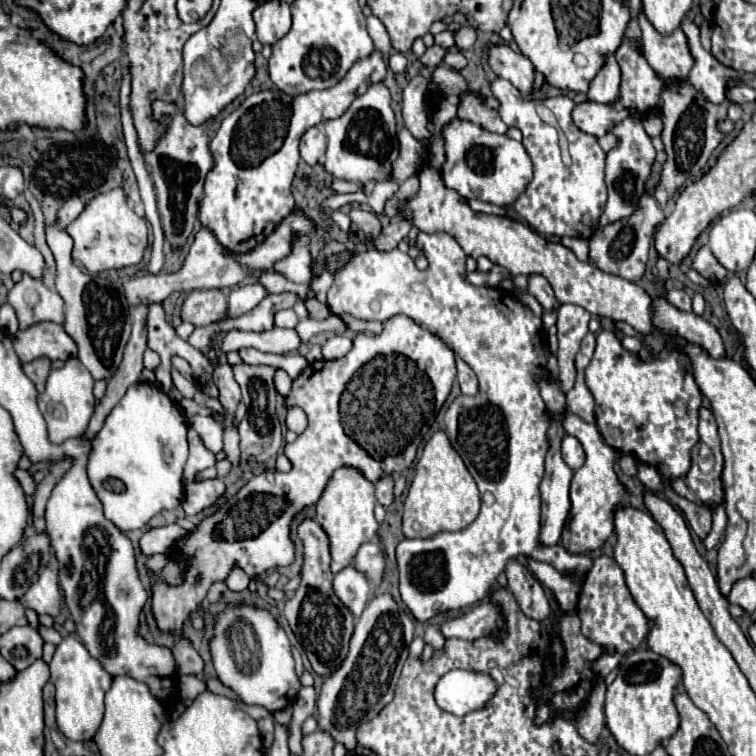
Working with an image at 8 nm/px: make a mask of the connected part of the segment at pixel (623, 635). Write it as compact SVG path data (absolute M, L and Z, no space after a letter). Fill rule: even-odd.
M611 556L595 558L591 570L585 574L577 600L577 616L581 618L583 636L599 644L607 654L627 654L629 650L635 650L651 630L647 616L637 606L625 584L621 566Z

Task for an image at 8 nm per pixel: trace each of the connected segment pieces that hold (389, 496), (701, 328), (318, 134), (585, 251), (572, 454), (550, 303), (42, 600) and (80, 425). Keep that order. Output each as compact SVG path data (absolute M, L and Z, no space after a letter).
M383 474L375 482L375 494L383 506L389 506L393 502L393 476L391 474Z
M655 298L653 320L663 334L679 334L681 338L687 338L689 342L703 346L703 350L707 350L713 358L725 356L725 346L717 328L701 316L693 312L681 312L665 298Z
M313 126L313 128L309 128L305 134L303 134L303 138L301 138L301 146L299 146L299 150L301 150L301 158L307 162L307 164L317 164L319 162L319 158L325 154L325 134L323 134L323 130L319 128L319 126Z
M565 236L561 238L560 243L571 249L579 260L589 260L589 247L586 239Z
M565 436L561 450L563 450L563 460L565 460L565 464L567 464L571 470L577 470L579 466L583 466L583 462L585 462L585 452L583 452L583 446L579 444L577 438Z
M531 274L529 276L529 288L527 292L531 296L535 296L539 300L539 304L543 306L545 312L551 312L551 310L557 310L557 300L555 300L555 294L551 290L551 284L547 282L547 278L539 276L539 274Z
M49 568L39 576L39 580L27 590L27 594L19 600L25 608L33 608L37 614L57 616L61 610L61 594L57 576L51 574Z
M69 358L63 368L51 370L47 388L43 394L39 394L39 410L47 422L47 438L51 442L61 444L69 438L83 436L95 408L93 384L95 380L91 378L91 374L87 374L87 368L77 358Z

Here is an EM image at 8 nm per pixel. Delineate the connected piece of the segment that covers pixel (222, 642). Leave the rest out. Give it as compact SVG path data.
M249 604L227 606L217 616L209 648L219 680L245 704L263 706L271 712L291 704L291 684L299 682L299 676L293 666L289 638L269 610Z

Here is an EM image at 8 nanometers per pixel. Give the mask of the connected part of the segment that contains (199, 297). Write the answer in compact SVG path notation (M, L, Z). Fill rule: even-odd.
M199 290L191 292L181 306L181 320L193 326L209 326L223 318L227 310L227 296L221 290Z

